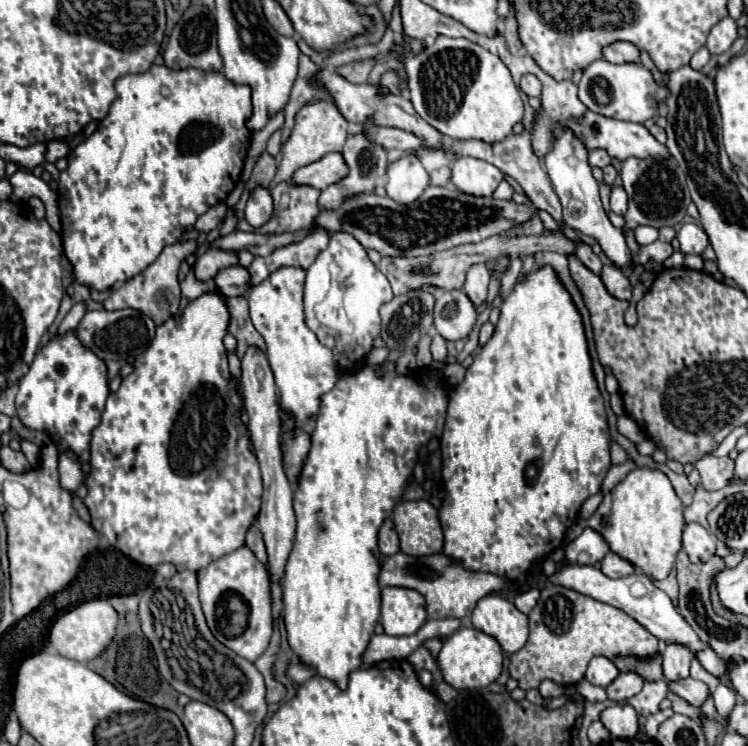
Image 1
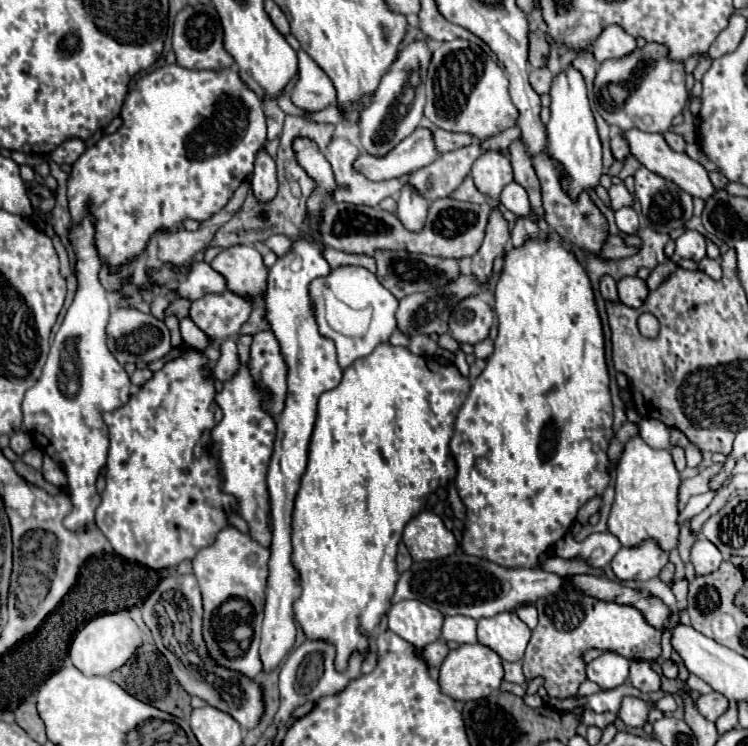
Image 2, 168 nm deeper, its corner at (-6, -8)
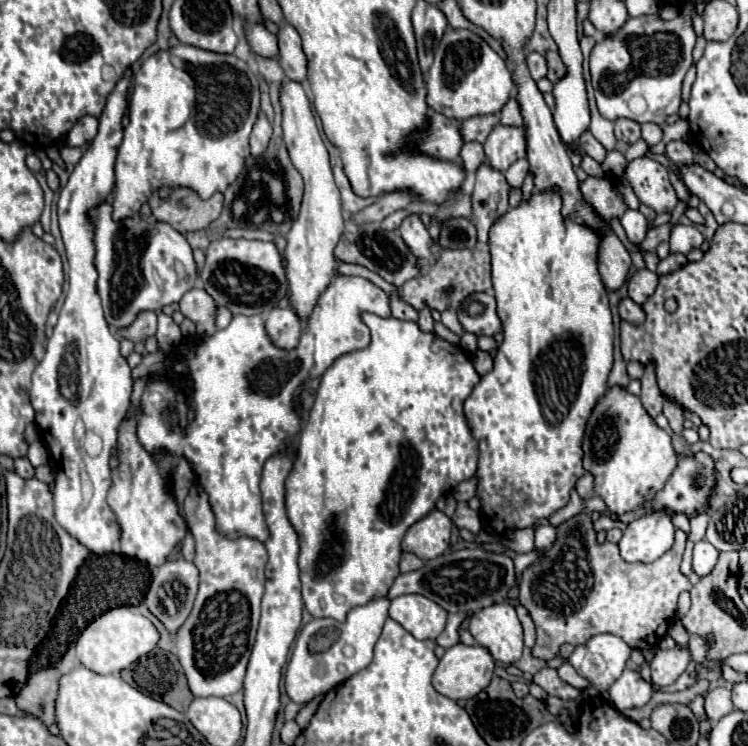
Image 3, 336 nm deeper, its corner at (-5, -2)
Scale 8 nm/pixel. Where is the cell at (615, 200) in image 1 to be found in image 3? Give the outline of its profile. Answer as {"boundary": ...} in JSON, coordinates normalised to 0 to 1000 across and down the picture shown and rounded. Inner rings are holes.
{"boundary":[[[837,282],[834,290],[829,292],[829,298],[832,298],[842,324],[848,324],[848,327],[861,324],[864,311],[866,311],[866,295],[861,292],[858,284],[853,284],[853,282]]]}

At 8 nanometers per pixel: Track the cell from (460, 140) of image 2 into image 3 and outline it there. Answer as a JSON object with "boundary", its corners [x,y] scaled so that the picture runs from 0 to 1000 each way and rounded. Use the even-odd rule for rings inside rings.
{"boundary":[[[666,153],[623,158],[620,161],[620,188],[623,190],[631,190],[631,188],[647,190],[663,166],[668,166],[668,155]]]}

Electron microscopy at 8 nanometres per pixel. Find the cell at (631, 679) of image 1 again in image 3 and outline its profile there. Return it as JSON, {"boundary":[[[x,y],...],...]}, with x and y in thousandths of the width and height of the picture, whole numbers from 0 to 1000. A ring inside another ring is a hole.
{"boundary":[[[874,866],[874,874],[880,877],[874,877],[869,893],[872,893],[872,914],[880,922],[901,917],[925,885],[920,866],[904,866],[898,871],[885,871],[882,866]]]}

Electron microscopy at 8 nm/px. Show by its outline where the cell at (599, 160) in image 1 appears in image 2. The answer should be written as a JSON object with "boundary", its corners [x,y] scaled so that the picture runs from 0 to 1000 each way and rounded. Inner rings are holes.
{"boundary":[[[822,180],[822,182],[817,185],[817,204],[820,204],[820,212],[822,212],[825,217],[830,217],[830,214],[841,206],[841,196],[836,193],[836,185],[833,185],[830,180]]]}

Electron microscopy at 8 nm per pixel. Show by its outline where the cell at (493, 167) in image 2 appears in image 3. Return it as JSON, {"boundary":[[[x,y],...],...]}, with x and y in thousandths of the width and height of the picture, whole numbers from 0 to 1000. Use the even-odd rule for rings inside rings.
{"boundary":[[[663,169],[647,190],[652,217],[663,228],[679,228],[679,223],[695,212],[703,212],[703,172],[701,169]]]}

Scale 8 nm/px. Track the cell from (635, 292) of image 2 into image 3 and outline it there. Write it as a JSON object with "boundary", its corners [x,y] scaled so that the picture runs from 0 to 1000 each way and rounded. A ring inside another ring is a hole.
{"boundary":[[[866,359],[853,362],[840,378],[840,394],[850,408],[861,408],[864,399],[874,394],[877,381],[880,381],[880,367],[877,365],[869,365]]]}

